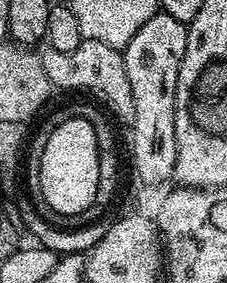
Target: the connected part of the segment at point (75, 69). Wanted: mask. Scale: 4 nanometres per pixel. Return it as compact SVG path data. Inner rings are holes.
M81 40L70 52L49 48L40 53L40 58L54 89L70 88L73 92L90 92L94 96L90 97L104 105L114 117L117 115L125 122L132 122L135 118L135 98L131 98L131 82L127 78L125 57L118 49L103 46L103 42L98 40Z

